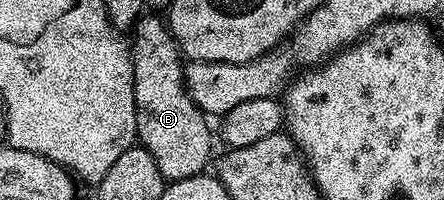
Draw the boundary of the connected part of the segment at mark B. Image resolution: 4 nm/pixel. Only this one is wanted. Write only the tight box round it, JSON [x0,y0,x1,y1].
[131,16,215,183]

